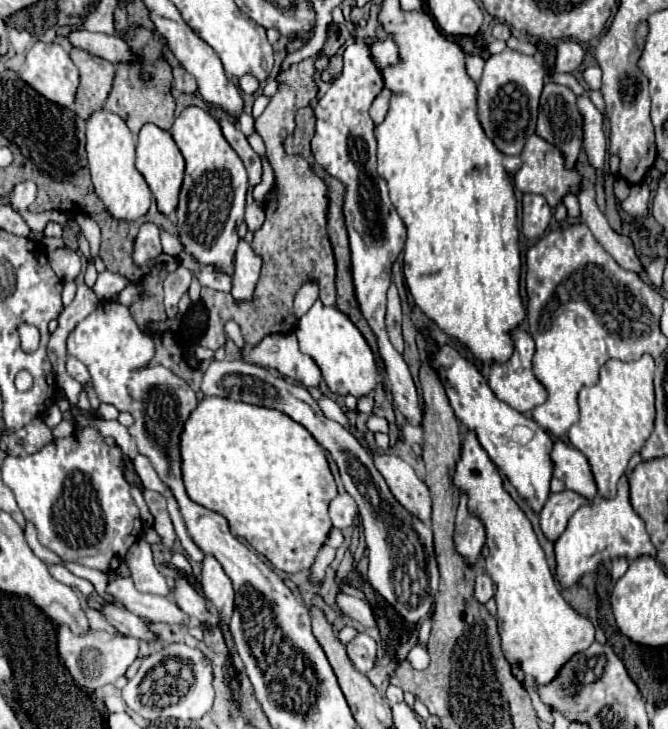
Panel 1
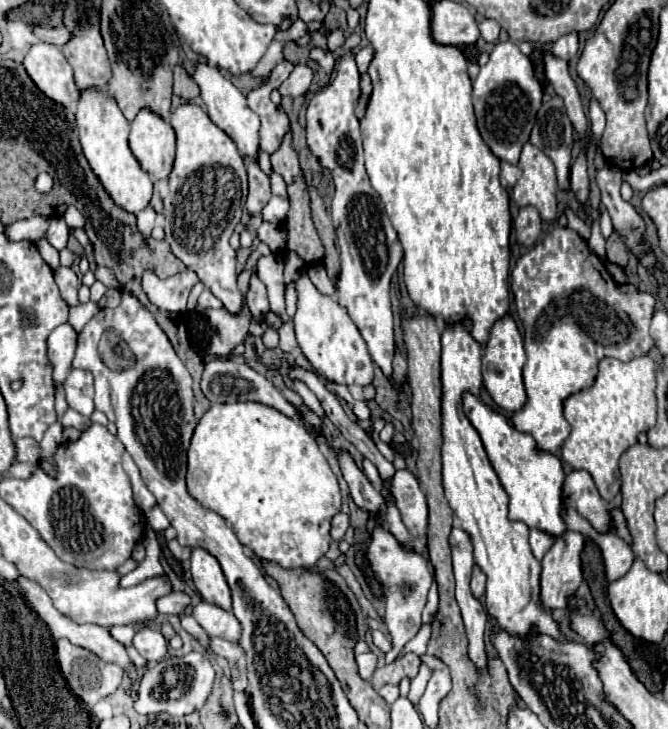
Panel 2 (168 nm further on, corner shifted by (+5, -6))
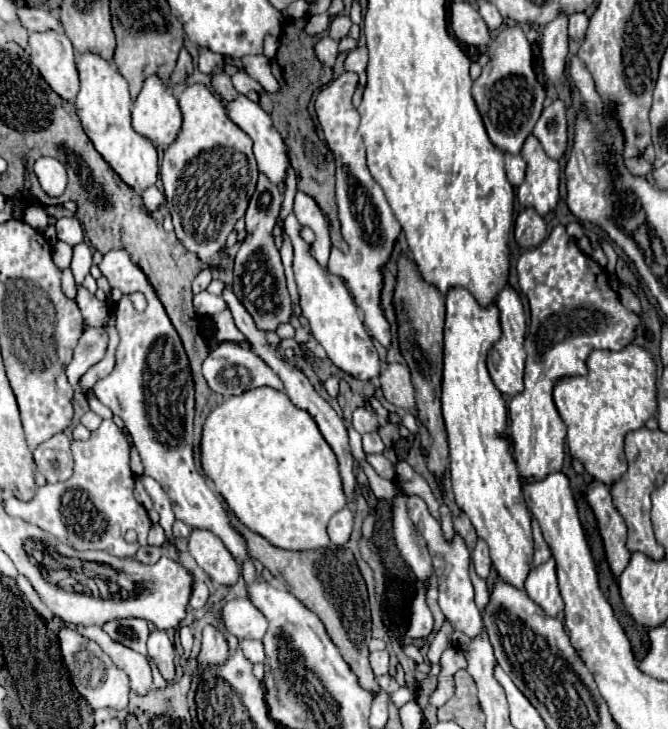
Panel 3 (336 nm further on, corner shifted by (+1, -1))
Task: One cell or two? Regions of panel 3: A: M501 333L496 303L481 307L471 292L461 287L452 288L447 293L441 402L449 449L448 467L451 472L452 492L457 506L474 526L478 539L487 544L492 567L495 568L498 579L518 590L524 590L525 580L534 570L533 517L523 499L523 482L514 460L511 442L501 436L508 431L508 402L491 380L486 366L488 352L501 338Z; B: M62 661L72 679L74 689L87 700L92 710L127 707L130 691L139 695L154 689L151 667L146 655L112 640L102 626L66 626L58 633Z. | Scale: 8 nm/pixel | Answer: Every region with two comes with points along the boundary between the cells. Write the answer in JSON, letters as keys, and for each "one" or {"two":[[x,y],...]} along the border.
{"A":"one","B":{"two":[[77,628],[78,632],[87,641],[91,640],[94,642],[126,674],[130,690]]}}

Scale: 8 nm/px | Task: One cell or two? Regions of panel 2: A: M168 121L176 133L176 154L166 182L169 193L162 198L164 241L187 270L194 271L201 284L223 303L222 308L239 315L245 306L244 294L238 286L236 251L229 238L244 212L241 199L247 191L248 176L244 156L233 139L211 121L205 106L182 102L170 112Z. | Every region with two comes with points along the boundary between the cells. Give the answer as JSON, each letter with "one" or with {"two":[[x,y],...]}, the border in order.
{"A":"one"}

